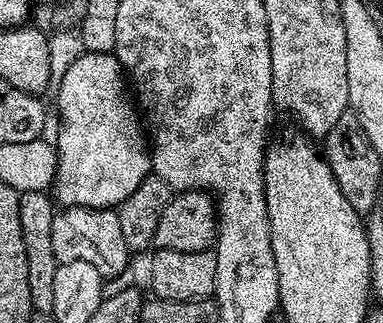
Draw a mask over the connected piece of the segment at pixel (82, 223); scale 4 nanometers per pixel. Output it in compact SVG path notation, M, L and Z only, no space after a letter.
M70 206L54 213L51 244L58 263L84 260L86 264L92 264L105 280L119 277L128 268L131 258L123 232L119 229L119 216L113 208L92 210L86 206Z

